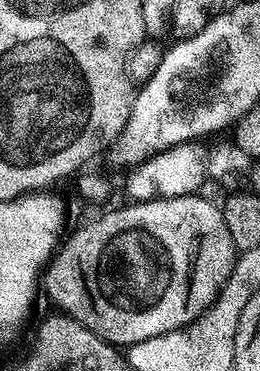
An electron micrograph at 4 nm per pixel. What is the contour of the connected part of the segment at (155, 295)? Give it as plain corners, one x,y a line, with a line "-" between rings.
201,194
183,197
163,197
155,200
142,200
129,202
126,208
117,208
114,212
105,212
102,216
94,218
90,224
77,228
73,233
68,233
67,239
60,245
56,256
47,266
43,276
43,290
49,294
55,303
61,304
60,311
70,316
72,320
78,320
87,330
91,330
99,338
103,338
108,344
122,346
121,344
145,344
148,345
157,336
167,334
171,330
186,328
195,318
199,318
213,305
217,295
221,293
222,286
233,273
233,264
239,255
237,247
231,242
231,230
227,230
227,222
223,218
221,208
213,205
211,201
204,200

